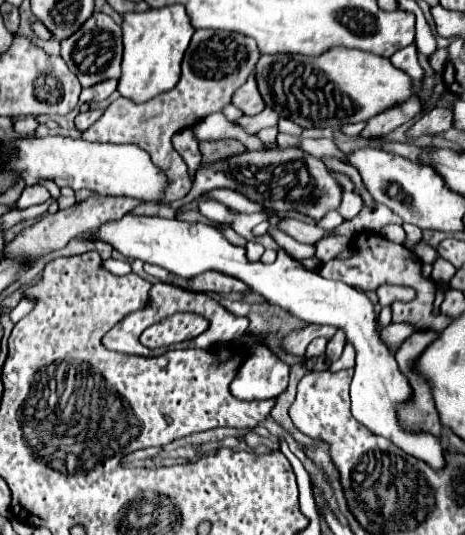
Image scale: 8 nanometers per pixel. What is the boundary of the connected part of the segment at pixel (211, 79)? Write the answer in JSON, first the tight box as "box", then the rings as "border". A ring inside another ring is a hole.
{"box":[82,29,260,205],"border":[[[198,29],[194,31],[190,47],[182,59],[182,77],[172,91],[162,93],[146,103],[132,103],[130,99],[118,97],[102,113],[102,117],[86,133],[82,133],[82,137],[96,143],[136,143],[146,153],[150,153],[156,167],[168,175],[168,191],[164,191],[160,205],[184,199],[192,189],[192,177],[188,173],[188,165],[172,145],[172,135],[194,127],[210,113],[222,111],[222,107],[230,103],[240,83],[252,75],[258,57],[260,51],[256,47],[256,41],[246,35],[232,31]]]}

